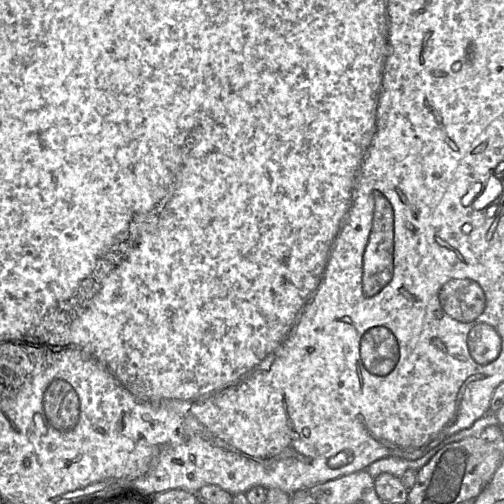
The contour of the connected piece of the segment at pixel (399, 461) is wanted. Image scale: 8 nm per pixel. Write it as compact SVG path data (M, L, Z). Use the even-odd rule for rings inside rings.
M488 413L484 415L483 417L476 420L472 426L469 428L460 430L456 432L455 434L452 434L445 438L440 444L438 444L436 447L431 449L429 452L427 452L425 455L418 459L409 460L409 459L403 459L399 457L384 457L381 459L376 460L375 462L371 463L365 470L373 477L377 477L381 473L390 473L398 478L402 477L406 470L414 469L419 470L421 469L436 453L439 449L441 449L441 444L448 440L449 438L455 436L456 434L471 429L475 424L477 424L479 421L481 421L484 418L487 418Z

